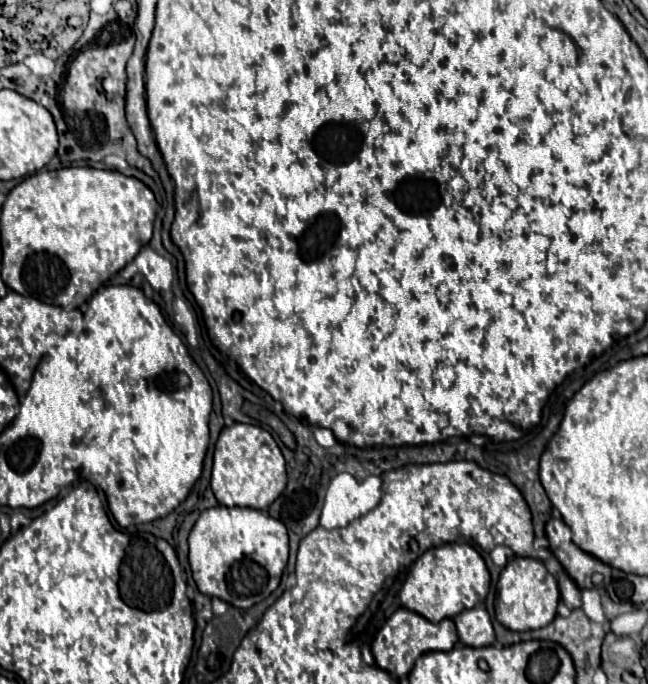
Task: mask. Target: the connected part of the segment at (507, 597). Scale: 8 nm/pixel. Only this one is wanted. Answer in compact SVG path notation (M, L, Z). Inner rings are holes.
M516 556L512 562L504 566L498 580L498 600L496 600L496 618L502 626L524 632L536 630L550 620L556 618L556 606L560 602L560 590L556 578L546 570L542 560L536 558L520 558Z

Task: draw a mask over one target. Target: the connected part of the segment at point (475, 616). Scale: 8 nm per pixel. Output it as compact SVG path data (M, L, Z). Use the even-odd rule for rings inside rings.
M470 608L454 618L460 642L466 646L490 646L494 644L494 628L490 614L484 608Z

